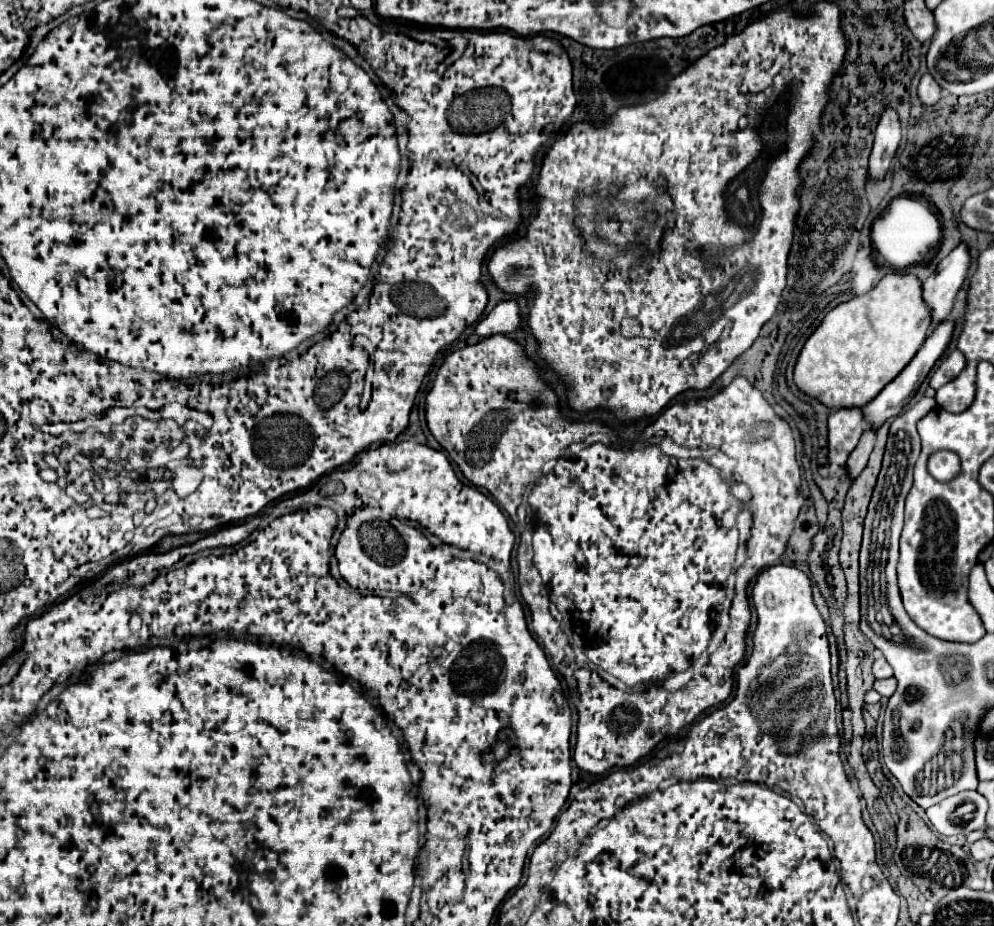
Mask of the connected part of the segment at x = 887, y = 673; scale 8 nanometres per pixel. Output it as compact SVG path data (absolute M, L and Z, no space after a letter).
M878 657L872 665L872 671L874 671L874 677L876 679L886 679L886 677L892 677L892 667L888 665L888 661L884 657Z

